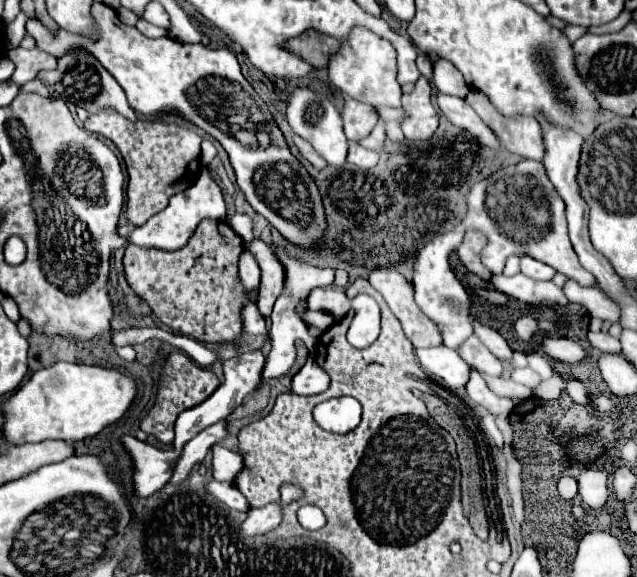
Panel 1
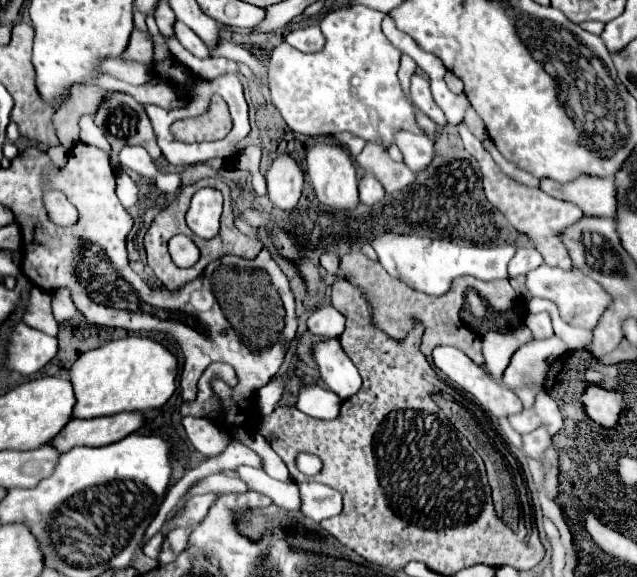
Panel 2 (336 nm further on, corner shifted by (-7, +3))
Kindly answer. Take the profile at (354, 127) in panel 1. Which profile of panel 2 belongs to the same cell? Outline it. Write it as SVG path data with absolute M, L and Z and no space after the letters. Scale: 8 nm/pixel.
M366 144L360 156L356 156L356 162L366 172L372 172L388 194L400 192L414 182L414 172L404 162L394 162L388 156L388 150L380 148L380 144Z

